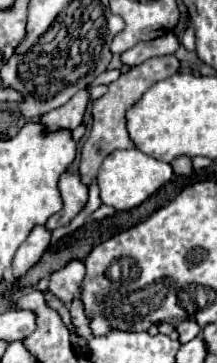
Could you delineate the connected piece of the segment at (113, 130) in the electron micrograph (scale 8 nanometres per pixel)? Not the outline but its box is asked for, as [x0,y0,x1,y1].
[80,55,180,185]

